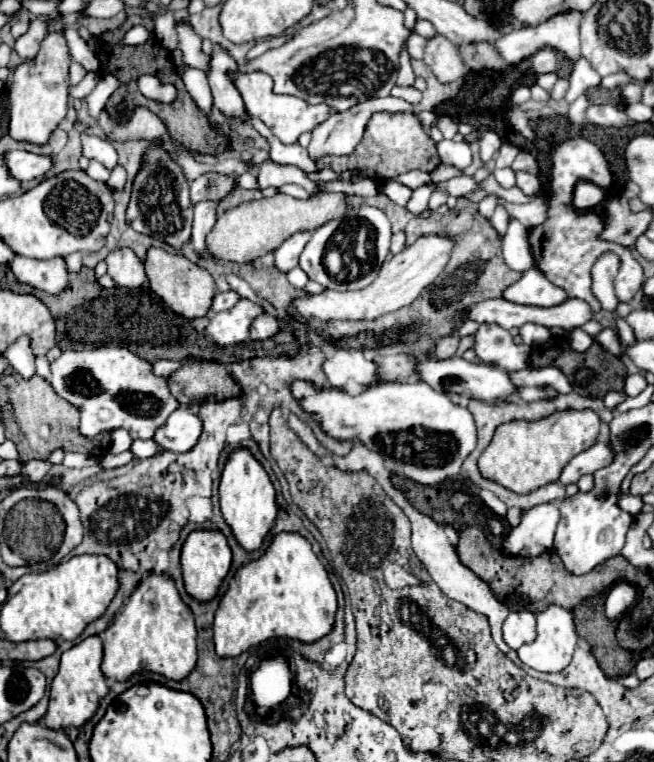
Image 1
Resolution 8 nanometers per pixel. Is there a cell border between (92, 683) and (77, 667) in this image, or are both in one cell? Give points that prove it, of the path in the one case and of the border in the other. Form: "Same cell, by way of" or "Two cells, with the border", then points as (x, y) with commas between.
Same cell, by way of (90, 684)

